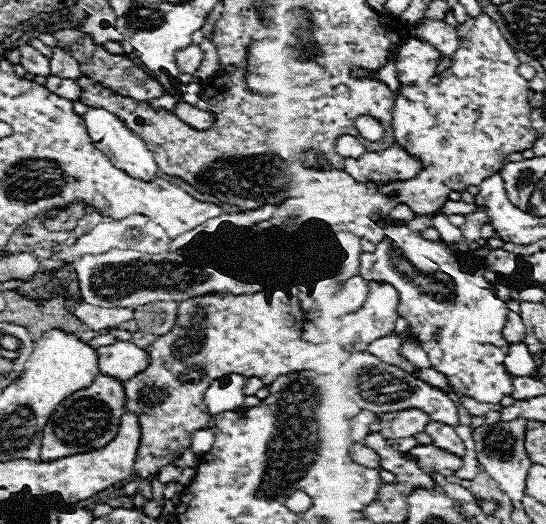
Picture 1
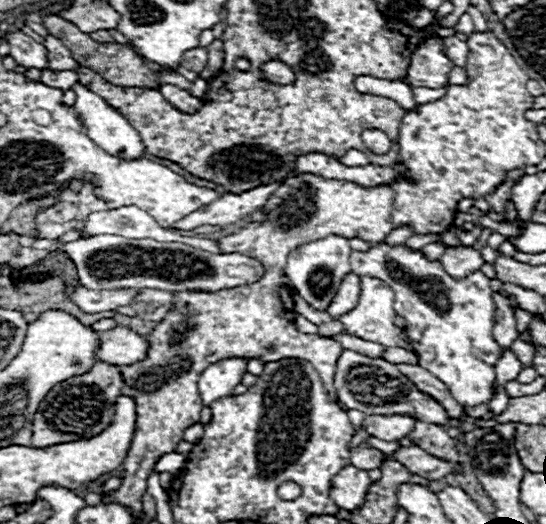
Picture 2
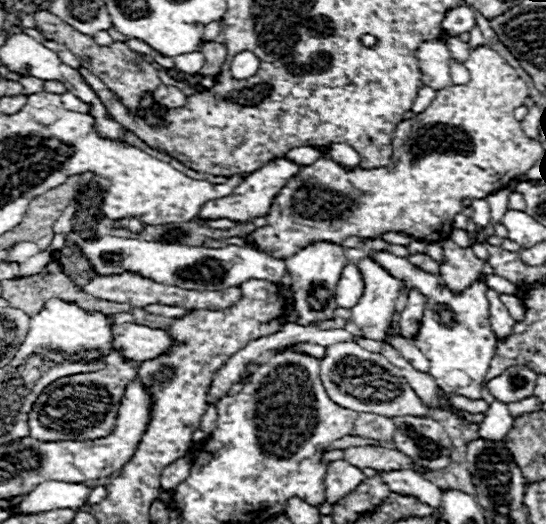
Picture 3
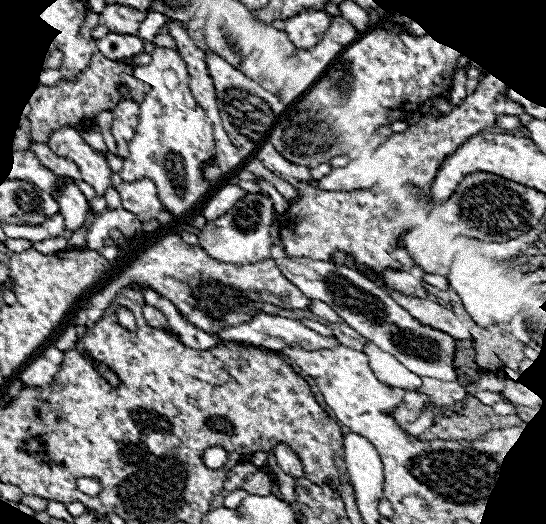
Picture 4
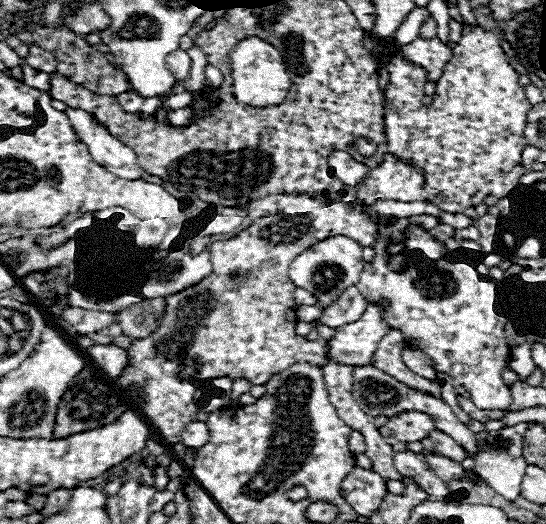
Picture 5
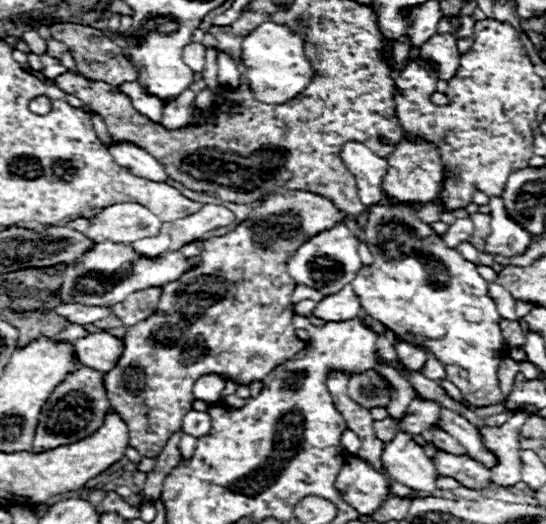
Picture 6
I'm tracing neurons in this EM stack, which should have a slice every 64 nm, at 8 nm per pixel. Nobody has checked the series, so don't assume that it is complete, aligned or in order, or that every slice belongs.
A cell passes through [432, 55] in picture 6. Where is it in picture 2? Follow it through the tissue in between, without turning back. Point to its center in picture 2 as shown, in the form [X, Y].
[458, 51]

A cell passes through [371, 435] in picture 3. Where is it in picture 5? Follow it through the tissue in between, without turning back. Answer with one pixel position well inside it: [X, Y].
[414, 426]

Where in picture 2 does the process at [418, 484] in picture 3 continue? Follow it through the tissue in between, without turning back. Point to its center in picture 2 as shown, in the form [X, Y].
[428, 523]

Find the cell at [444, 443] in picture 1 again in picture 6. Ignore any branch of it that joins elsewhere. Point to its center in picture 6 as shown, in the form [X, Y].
[446, 443]

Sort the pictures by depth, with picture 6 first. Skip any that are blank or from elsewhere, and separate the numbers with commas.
6, 5, 1, 2, 4, 3

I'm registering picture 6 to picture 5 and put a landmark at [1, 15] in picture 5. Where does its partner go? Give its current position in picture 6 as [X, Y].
[17, 7]

